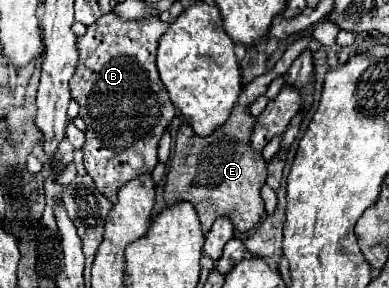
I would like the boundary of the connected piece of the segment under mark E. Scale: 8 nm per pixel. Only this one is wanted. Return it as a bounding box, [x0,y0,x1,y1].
[165,104,267,234]

